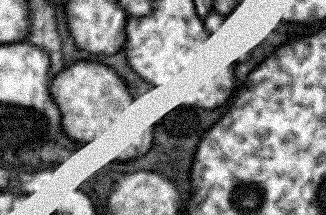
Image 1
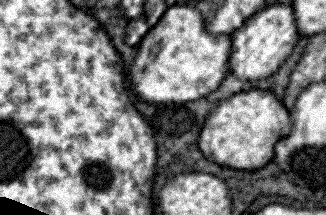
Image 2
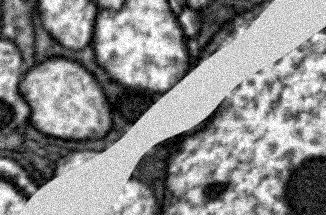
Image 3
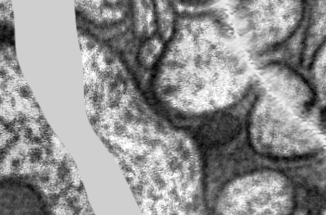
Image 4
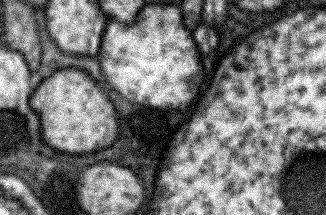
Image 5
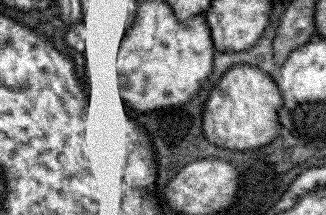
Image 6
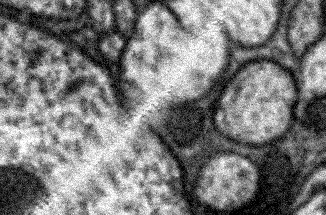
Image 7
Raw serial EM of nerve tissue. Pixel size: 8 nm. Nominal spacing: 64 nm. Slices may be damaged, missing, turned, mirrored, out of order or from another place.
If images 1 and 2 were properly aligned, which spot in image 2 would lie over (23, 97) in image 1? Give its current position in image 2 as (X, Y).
(314, 138)

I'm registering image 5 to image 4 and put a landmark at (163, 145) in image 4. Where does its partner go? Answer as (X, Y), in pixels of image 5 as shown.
(199, 134)

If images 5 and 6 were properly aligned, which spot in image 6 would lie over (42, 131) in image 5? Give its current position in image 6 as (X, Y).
(277, 126)

